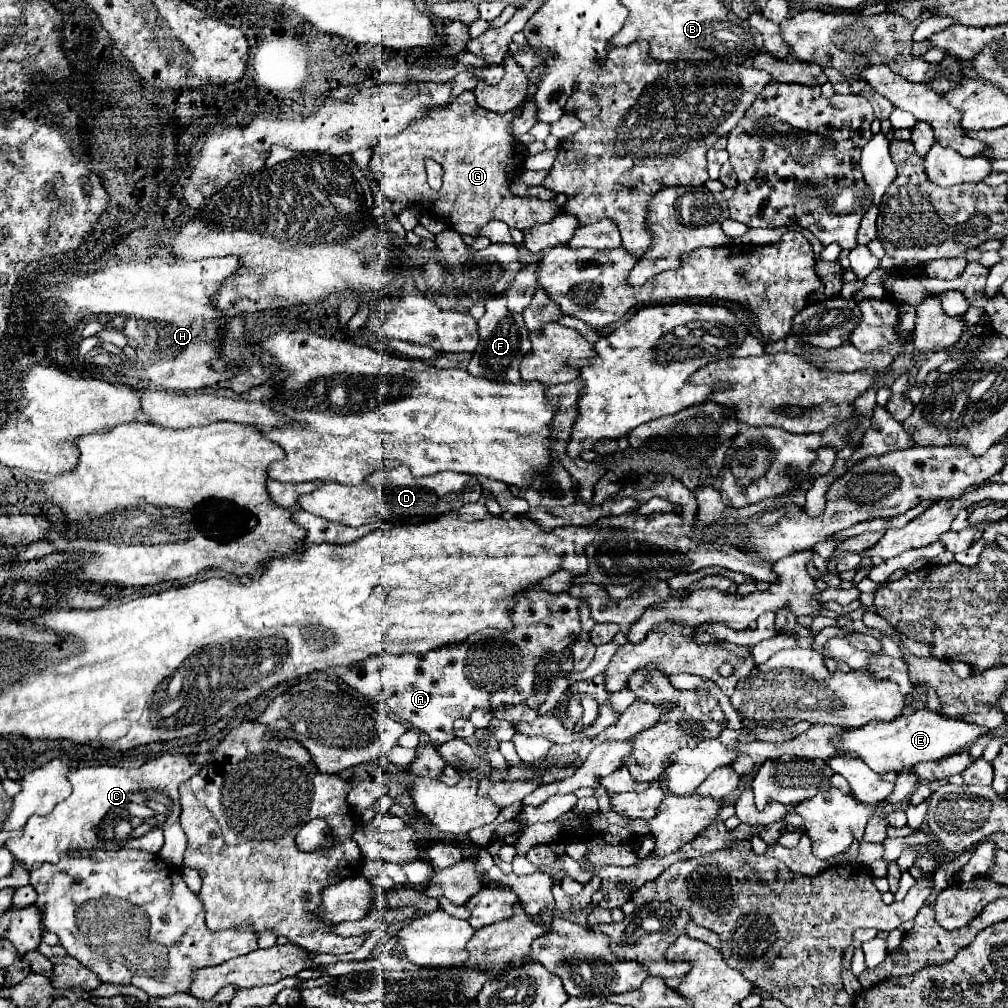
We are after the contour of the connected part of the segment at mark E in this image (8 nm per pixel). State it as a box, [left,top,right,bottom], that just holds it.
[834,711,990,773]

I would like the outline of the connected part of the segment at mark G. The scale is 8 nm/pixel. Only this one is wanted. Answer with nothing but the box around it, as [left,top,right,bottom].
[370,91,560,239]

